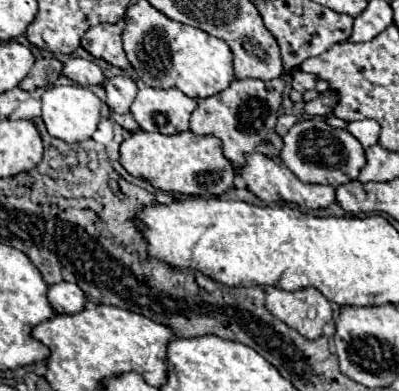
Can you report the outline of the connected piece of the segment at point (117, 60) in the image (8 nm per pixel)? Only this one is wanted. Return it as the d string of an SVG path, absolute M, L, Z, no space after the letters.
M121 17L117 23L99 23L85 31L81 37L81 47L91 53L97 59L105 59L107 63L131 71L131 63L125 55L121 33L125 29L125 17Z

